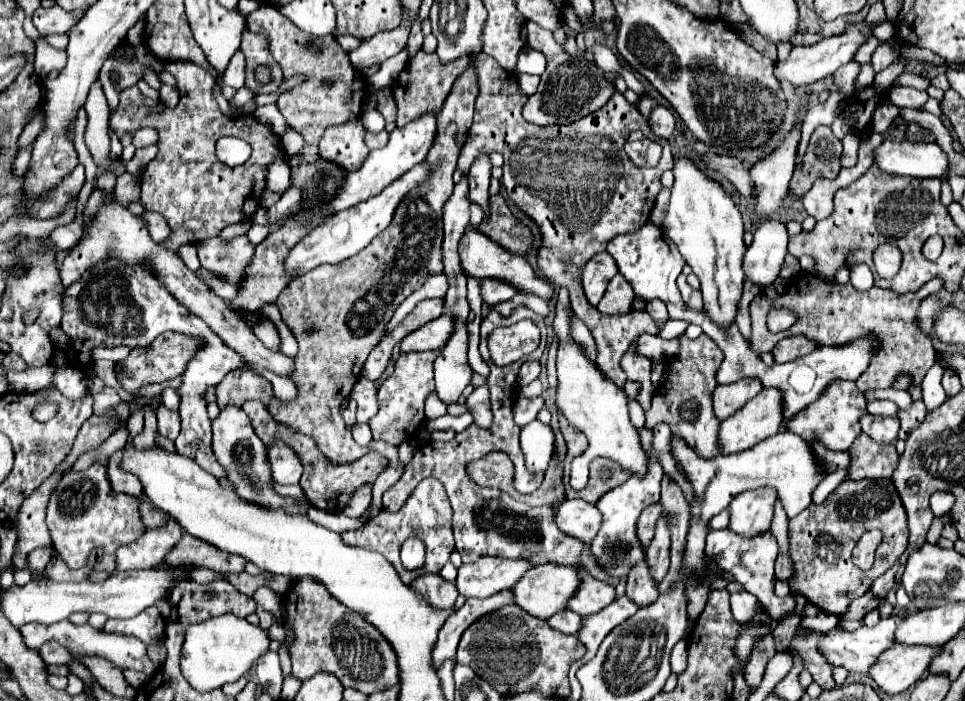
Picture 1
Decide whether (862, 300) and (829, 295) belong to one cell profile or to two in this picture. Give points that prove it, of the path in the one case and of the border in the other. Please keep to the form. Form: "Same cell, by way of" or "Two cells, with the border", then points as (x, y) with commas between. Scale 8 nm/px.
Same cell, by way of (845, 301)

